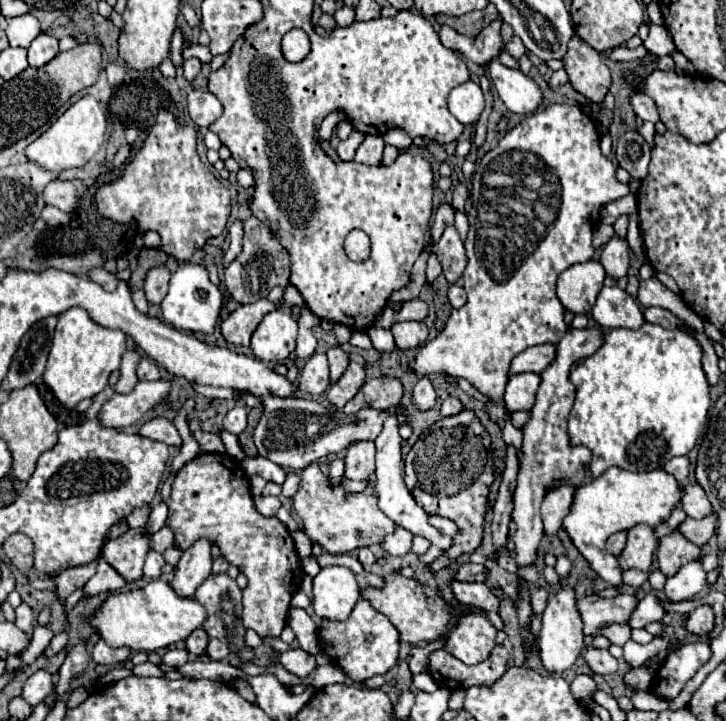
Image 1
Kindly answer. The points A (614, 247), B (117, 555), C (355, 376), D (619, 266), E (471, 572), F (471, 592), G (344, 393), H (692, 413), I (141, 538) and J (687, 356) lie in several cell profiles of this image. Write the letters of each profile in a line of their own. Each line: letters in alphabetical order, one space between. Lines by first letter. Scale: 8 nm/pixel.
A D
B I
C G
E
F
H J

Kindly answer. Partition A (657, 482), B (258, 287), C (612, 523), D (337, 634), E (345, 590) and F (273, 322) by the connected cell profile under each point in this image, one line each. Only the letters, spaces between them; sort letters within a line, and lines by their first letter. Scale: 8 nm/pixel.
A C
B
D
E
F

